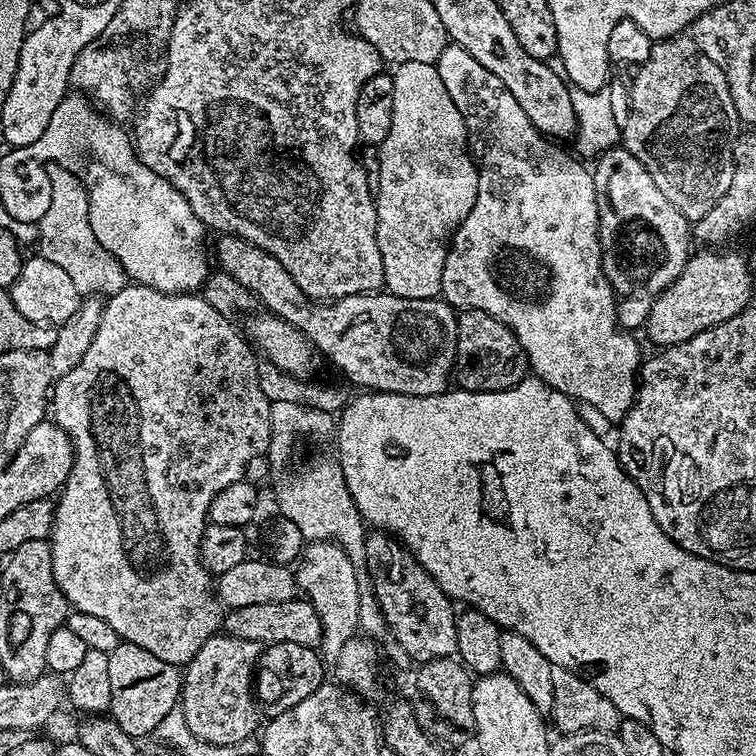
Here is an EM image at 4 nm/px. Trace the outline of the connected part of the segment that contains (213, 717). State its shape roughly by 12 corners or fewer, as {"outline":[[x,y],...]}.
{"outline":[[202,642],[178,710],[207,744],[257,735],[258,642]]}

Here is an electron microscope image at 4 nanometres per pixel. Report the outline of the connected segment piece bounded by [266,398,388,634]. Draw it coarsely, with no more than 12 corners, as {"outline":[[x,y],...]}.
{"outline":[[270,403],[266,460],[279,515],[330,540],[358,578],[359,631],[387,633],[366,566],[366,525],[339,459],[296,460],[333,413]]}

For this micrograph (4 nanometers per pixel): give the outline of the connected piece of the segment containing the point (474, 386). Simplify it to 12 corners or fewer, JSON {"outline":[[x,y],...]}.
{"outline":[[477,308],[456,318],[454,380],[501,392],[529,375],[510,326]]}

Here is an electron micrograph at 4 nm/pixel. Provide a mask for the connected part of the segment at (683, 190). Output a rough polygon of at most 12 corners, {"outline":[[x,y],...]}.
{"outline":[[688,34],[635,72],[622,147],[688,221],[734,182],[726,74]]}

